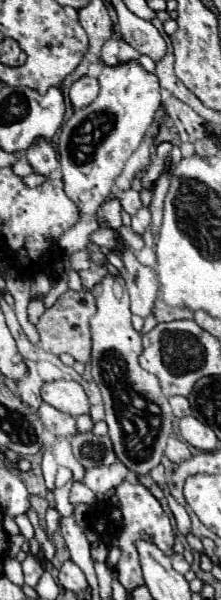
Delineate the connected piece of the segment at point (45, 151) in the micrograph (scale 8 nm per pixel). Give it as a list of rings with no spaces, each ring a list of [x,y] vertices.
[[[34,141],[34,145],[26,149],[26,159],[34,167],[34,171],[42,175],[50,175],[58,167],[58,157],[50,141]]]

